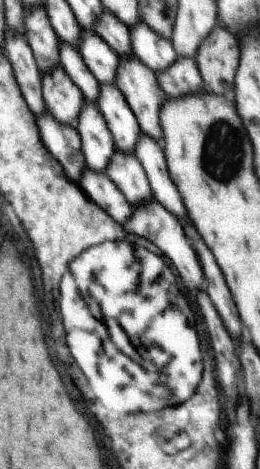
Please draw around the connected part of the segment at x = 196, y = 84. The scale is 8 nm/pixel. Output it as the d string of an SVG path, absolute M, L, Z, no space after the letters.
M177 58L166 68L156 73L159 86L168 97L178 97L192 92L205 91L197 63L192 58Z

